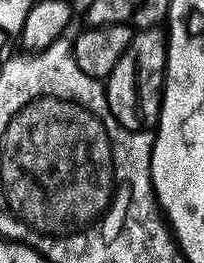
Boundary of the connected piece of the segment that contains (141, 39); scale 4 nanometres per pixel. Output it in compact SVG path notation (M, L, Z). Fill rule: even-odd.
M160 27L134 31L132 42L127 50L123 50L123 58L115 62L115 70L111 70L104 81L109 112L127 130L143 132L157 123L161 113L161 95L165 89L168 45L166 33Z

